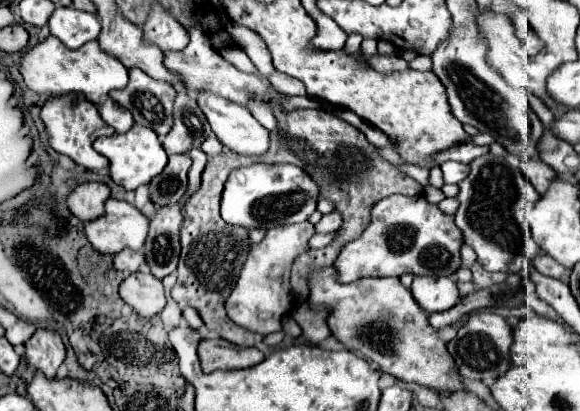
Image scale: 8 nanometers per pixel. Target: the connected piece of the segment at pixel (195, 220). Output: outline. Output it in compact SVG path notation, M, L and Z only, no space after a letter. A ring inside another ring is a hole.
M226 150L220 156L210 158L210 164L206 166L202 174L202 186L200 190L186 202L186 216L180 228L180 264L178 264L178 282L172 288L172 298L176 302L184 302L198 310L204 324L218 332L220 338L238 344L238 346L252 346L252 332L236 332L236 324L226 316L224 302L230 296L234 284L236 284L236 266L238 258L246 258L250 250L248 242L248 230L230 226L220 216L220 194L224 188L224 182L228 174L238 166L248 166L248 158L240 154L232 154L232 150Z

